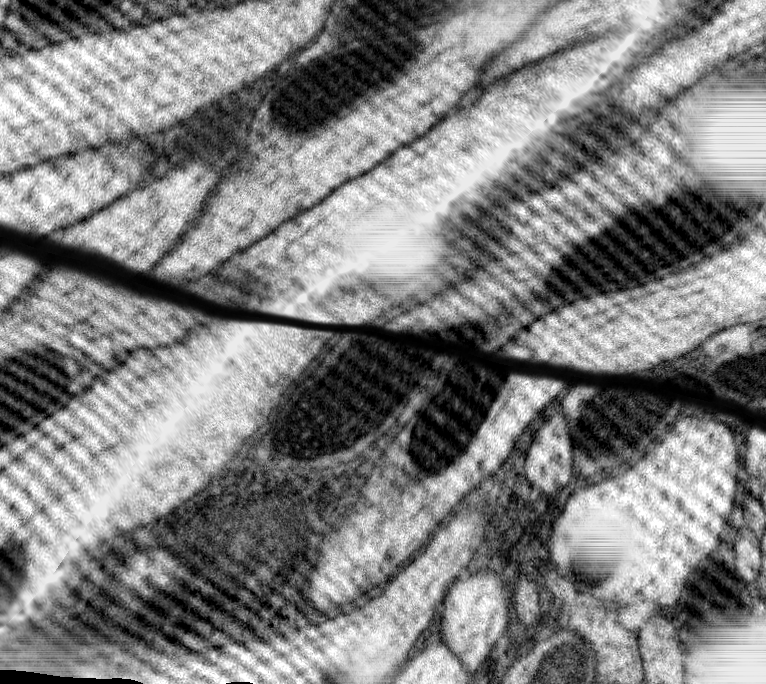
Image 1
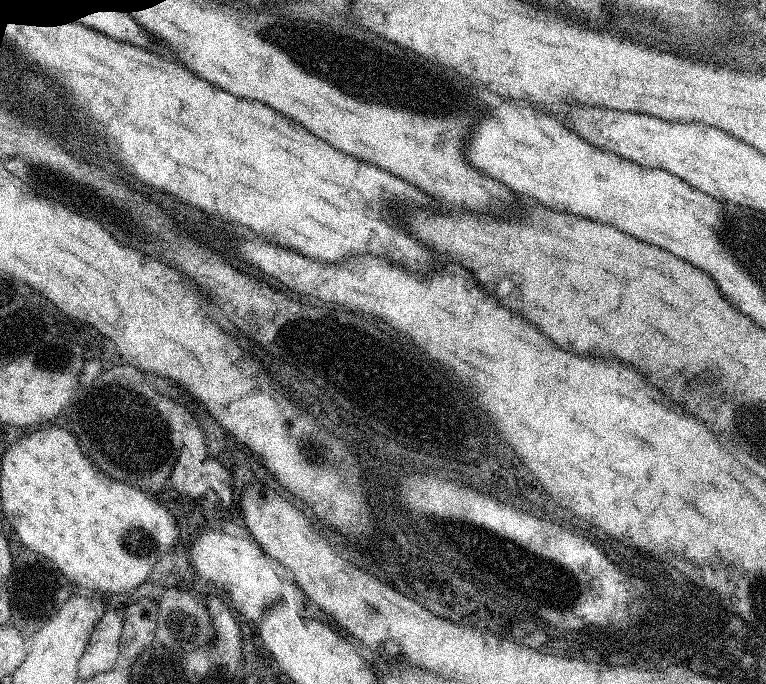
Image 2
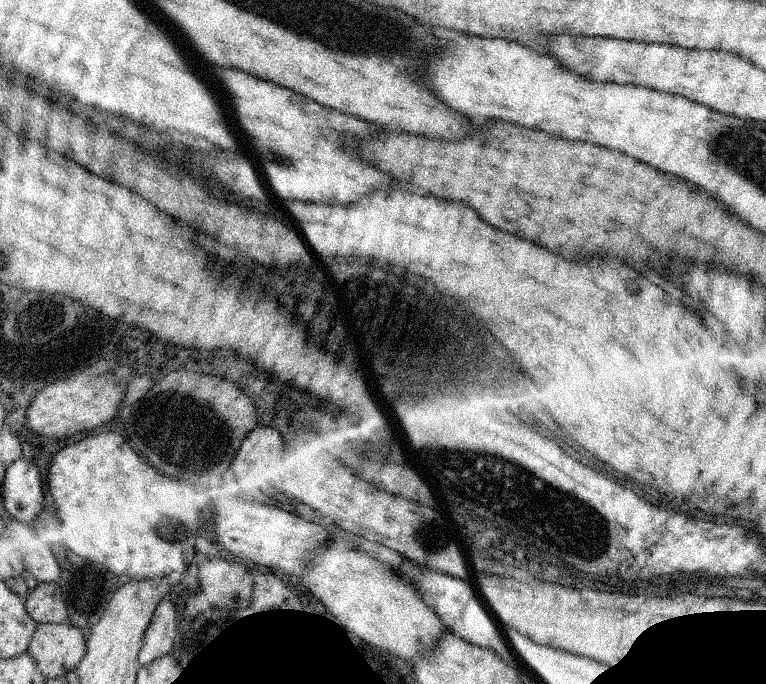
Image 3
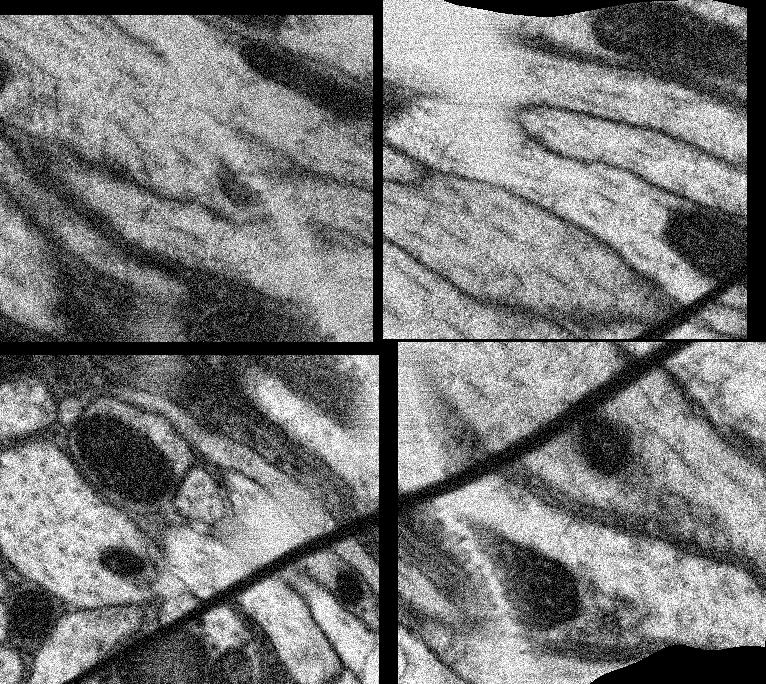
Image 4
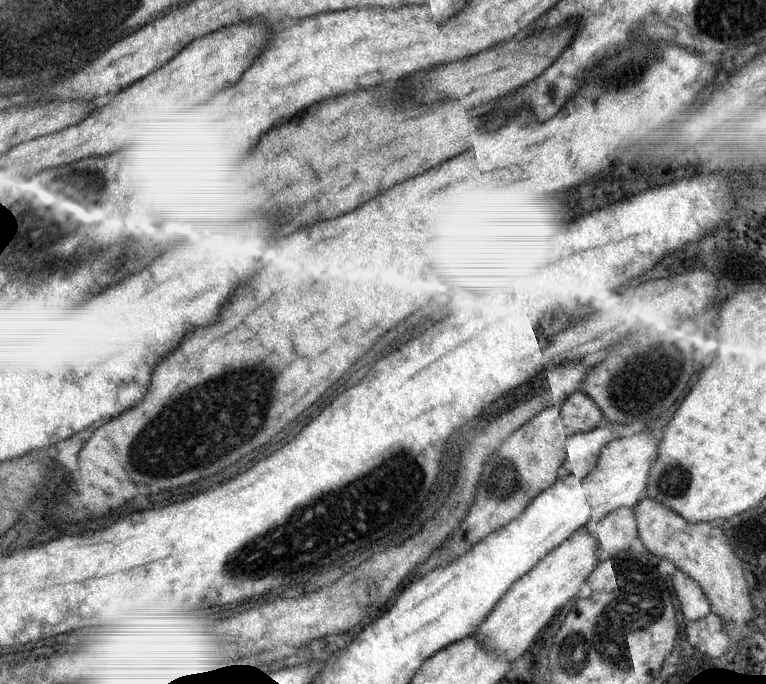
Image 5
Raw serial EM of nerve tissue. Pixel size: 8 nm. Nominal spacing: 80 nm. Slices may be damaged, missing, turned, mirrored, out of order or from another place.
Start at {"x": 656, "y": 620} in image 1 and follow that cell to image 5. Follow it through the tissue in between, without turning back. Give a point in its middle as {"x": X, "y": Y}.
{"x": 694, "y": 604}

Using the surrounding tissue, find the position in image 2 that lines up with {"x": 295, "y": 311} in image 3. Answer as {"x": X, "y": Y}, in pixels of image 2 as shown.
{"x": 237, "y": 353}

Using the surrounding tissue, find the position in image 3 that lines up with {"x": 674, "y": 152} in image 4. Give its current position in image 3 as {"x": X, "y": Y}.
{"x": 698, "y": 66}

